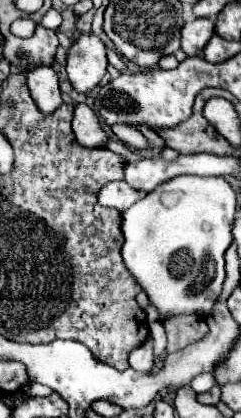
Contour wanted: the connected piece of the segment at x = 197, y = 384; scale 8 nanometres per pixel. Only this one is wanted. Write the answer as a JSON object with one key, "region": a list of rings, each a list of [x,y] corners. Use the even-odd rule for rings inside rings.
{"region":[[[199,374],[197,378],[193,378],[191,388],[193,388],[195,392],[209,392],[215,384],[217,384],[217,382],[215,382],[213,374]]]}

